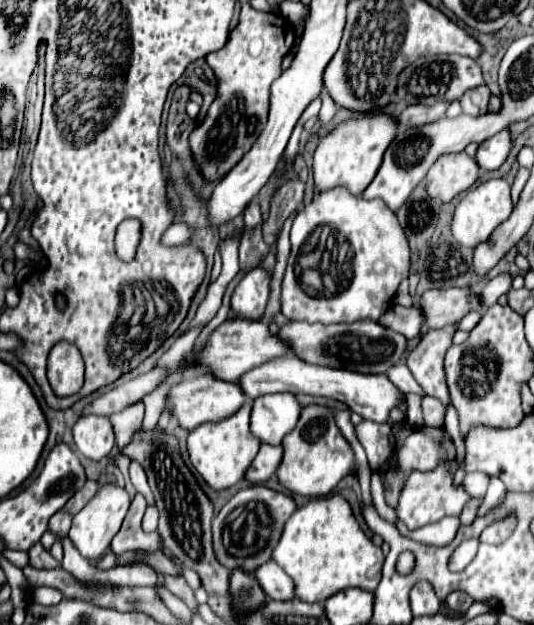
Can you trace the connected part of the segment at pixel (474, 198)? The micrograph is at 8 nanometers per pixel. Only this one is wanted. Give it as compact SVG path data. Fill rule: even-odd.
M500 178L500 180L488 180L478 186L474 186L456 206L454 218L452 218L452 236L456 238L458 244L466 248L474 248L480 242L486 242L488 236L494 232L498 224L502 224L512 212L512 200L510 200L510 184Z

